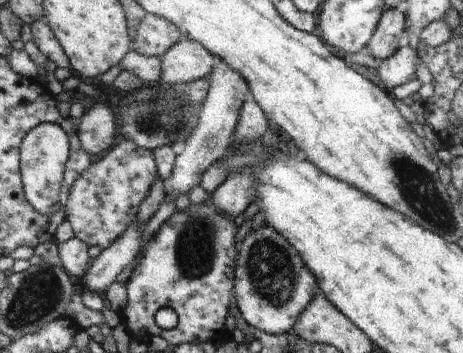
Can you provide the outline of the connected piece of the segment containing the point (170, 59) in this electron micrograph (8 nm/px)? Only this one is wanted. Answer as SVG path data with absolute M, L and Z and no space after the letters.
M185 38L161 58L163 76L160 84L172 87L179 83L192 83L210 74L211 53L199 42Z

